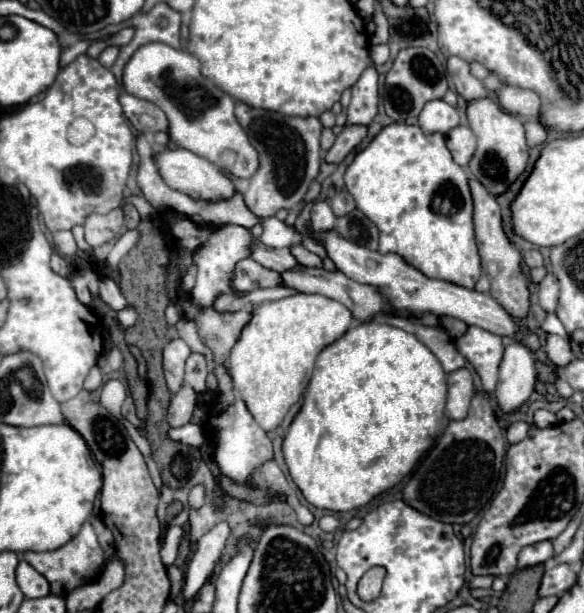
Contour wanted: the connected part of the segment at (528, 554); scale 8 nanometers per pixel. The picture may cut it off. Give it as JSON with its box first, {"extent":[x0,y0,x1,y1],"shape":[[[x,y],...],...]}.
{"extent":[518,540,554,568],"shape":[[[548,540],[532,544],[532,546],[526,546],[518,554],[518,568],[528,568],[528,566],[542,564],[542,562],[546,562],[552,556],[554,556],[554,552],[552,552],[552,544]]]}

